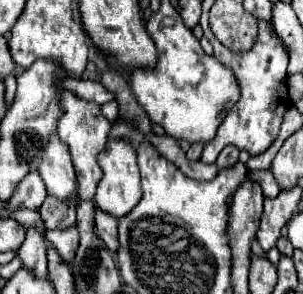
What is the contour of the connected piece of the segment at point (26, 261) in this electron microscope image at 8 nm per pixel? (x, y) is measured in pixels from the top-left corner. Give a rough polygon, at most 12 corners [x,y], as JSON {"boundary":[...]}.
{"boundary":[[26,232],[18,258],[36,278],[48,278],[46,238]]}

